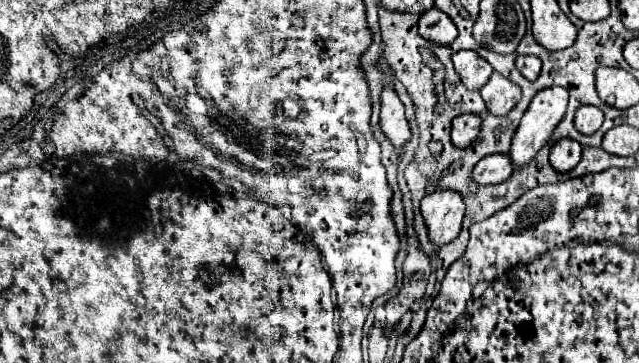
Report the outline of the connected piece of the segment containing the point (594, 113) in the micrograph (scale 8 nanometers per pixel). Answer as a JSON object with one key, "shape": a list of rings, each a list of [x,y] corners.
{"shape":[[[583,104],[575,112],[575,128],[583,134],[593,134],[603,124],[603,112],[597,106]]]}

